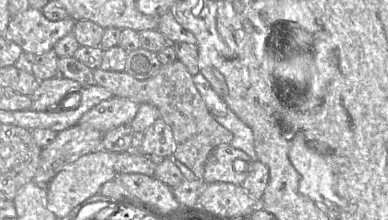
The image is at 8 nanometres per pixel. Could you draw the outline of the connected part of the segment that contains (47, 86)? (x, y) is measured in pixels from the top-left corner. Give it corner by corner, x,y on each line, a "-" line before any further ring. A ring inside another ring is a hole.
50,78
43,80
30,96
33,111
58,109
62,100
71,92
80,92
82,87
74,80
65,78

